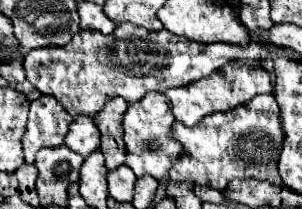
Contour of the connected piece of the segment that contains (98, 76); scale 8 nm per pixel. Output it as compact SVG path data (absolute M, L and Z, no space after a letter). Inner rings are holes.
M80 30L66 46L42 48L42 52L36 50L36 60L32 50L24 60L26 78L42 94L54 96L68 110L70 116L80 116L80 114L94 116L104 108L104 104L110 98L122 96L126 100L126 84L114 84L114 66L106 64L104 60L106 56L110 56L108 44L114 40L116 40L114 36L102 36L100 32L94 30ZM34 64L36 64L36 72L34 72Z

